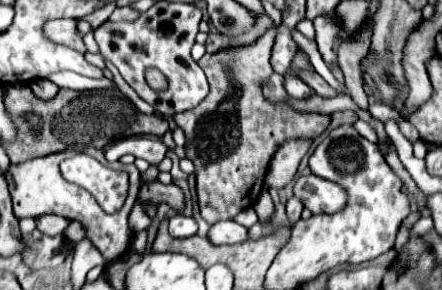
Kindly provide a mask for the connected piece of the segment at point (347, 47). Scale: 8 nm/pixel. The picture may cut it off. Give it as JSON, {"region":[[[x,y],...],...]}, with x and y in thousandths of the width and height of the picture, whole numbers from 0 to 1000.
{"region":[[[814,110],[814,124],[801,124],[792,145],[774,145],[765,166],[765,214],[778,248],[778,276],[787,297],[787,324],[814,372],[833,372],[828,317],[824,317],[824,248],[814,241],[814,207],[828,193],[837,166],[837,124]]]}

